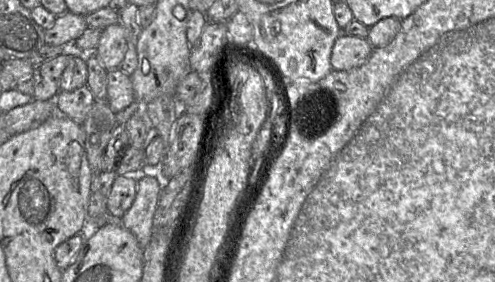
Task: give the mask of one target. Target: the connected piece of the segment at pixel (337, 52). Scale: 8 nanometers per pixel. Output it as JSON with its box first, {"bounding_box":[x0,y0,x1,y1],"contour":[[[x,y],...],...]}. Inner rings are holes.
{"bounding_box":[332,29,373,71],"contour":[[[342,29],[332,49],[332,68],[344,71],[359,67],[368,60],[373,49],[367,38],[344,34]]]}

